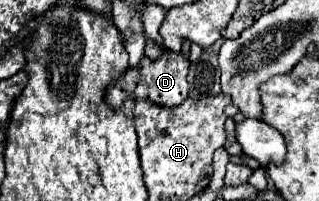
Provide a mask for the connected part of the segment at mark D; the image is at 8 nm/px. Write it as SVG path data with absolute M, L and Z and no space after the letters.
M184 41L180 53L166 51L156 61L144 57L138 67L128 67L126 73L116 81L112 81L110 87L106 89L106 103L110 103L110 107L120 107L128 97L132 97L132 99L150 99L152 103L160 103L160 105L180 105L189 93L186 75L190 67L188 58L190 44Z

